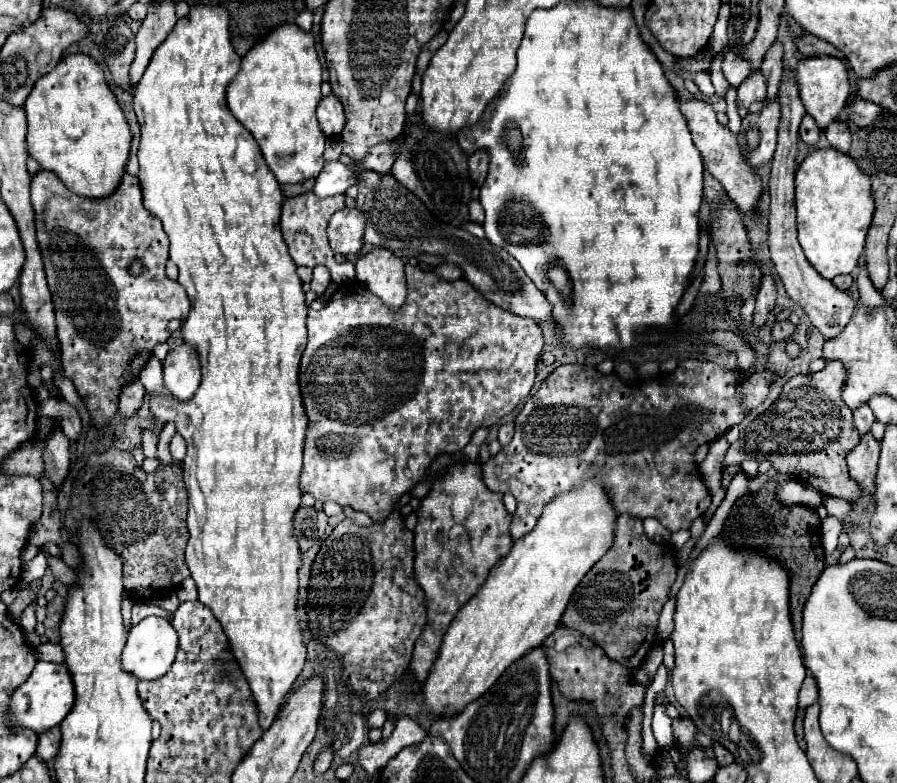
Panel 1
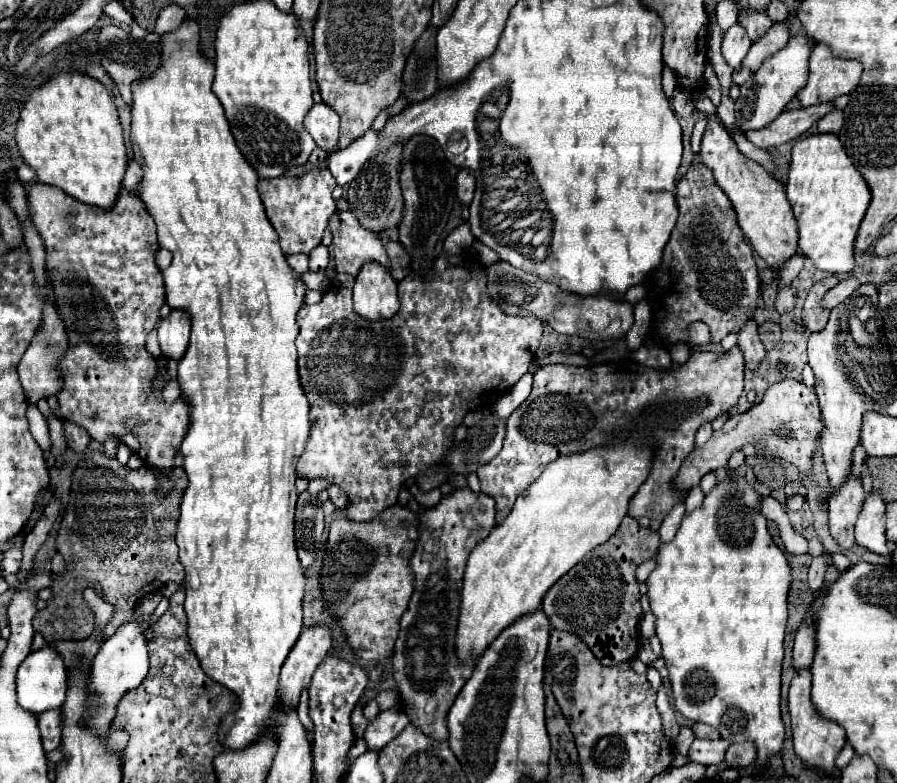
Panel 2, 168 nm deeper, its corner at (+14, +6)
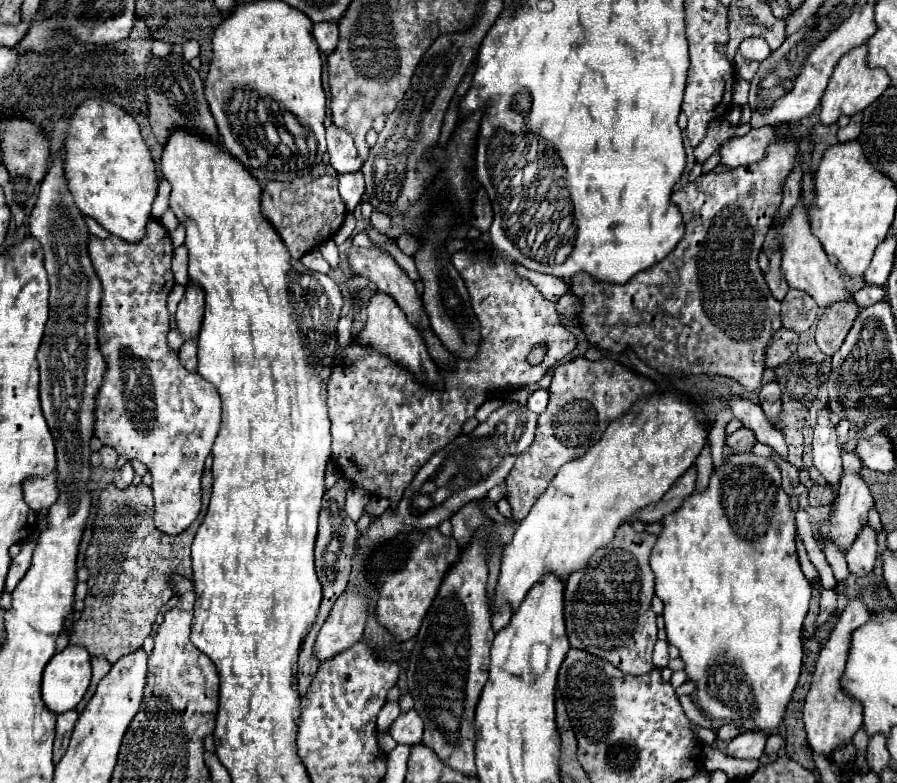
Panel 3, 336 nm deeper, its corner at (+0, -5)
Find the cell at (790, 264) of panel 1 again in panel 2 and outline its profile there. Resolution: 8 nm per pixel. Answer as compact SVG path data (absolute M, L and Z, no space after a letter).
M850 277L850 279L844 279L844 281L840 281L836 287L832 287L828 293L826 293L826 297L822 299L822 309L834 309L838 303L842 303L852 291L856 291L860 287L860 283L858 283L858 279L854 279L854 277Z

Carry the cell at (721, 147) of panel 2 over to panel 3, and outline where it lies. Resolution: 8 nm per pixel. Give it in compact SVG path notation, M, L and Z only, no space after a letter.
M798 202L798 206L792 210L792 220L784 226L774 226L774 230L778 232L780 238L780 250L782 250L782 272L786 276L788 286L802 290L806 294L810 294L818 306L826 308L834 302L850 302L854 300L852 294L846 290L844 284L844 276L842 272L828 262L826 252L822 248L822 244L816 240L816 236L810 236L810 224L808 224L808 216L806 210L802 206L802 202Z

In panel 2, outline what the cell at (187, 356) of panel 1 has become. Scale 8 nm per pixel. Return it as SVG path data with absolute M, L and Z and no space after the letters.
M172 311L168 319L158 325L158 341L162 355L170 361L180 361L188 349L190 339L190 319L184 311Z

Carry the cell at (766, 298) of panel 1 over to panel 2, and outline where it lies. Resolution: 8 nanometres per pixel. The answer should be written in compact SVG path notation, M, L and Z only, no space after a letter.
M754 317L748 319L746 325L742 325L736 335L738 335L738 347L742 349L744 359L746 359L746 367L756 369L758 363L762 361L762 357L766 355L766 349L764 349L762 341L760 341L756 319Z

